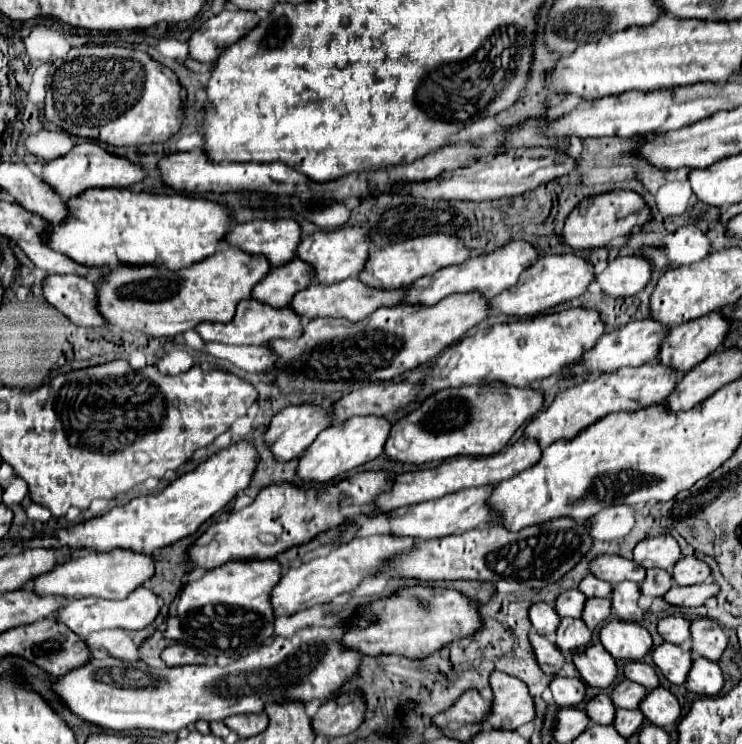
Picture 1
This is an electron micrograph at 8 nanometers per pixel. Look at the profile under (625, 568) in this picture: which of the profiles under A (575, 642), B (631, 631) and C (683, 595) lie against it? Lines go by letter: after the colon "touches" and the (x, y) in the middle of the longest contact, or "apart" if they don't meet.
A: apart
B: apart
C: apart

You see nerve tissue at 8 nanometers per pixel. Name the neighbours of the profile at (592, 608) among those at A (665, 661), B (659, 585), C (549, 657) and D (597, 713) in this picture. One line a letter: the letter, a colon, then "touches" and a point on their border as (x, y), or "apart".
A: apart
B: apart
C: apart
D: apart

